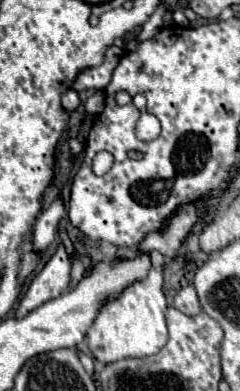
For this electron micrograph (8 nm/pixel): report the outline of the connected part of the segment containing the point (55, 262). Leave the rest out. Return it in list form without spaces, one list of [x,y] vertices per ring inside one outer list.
[[[60,246],[56,254],[48,260],[48,264],[32,280],[28,292],[20,300],[16,318],[24,318],[40,304],[58,298],[68,288],[68,282],[70,282],[70,260],[64,252],[64,246]]]

